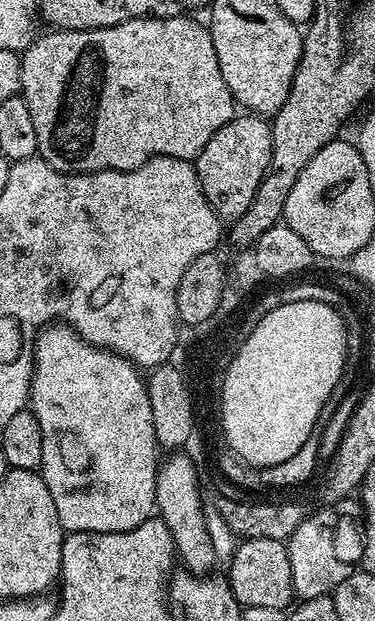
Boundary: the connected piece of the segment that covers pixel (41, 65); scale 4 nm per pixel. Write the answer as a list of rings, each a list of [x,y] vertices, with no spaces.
[[[179,16],[176,18],[137,18],[128,20],[124,24],[116,24],[112,28],[96,28],[95,30],[60,30],[46,32],[34,39],[27,50],[21,51],[22,60],[22,88],[21,97],[28,104],[28,112],[32,112],[32,128],[36,128],[36,144],[38,154],[54,170],[65,174],[91,174],[101,170],[135,170],[148,160],[158,156],[172,156],[193,160],[198,153],[236,116],[236,103],[228,84],[224,82],[220,72],[219,61],[213,47],[215,35],[205,30],[198,22],[190,18]]]

